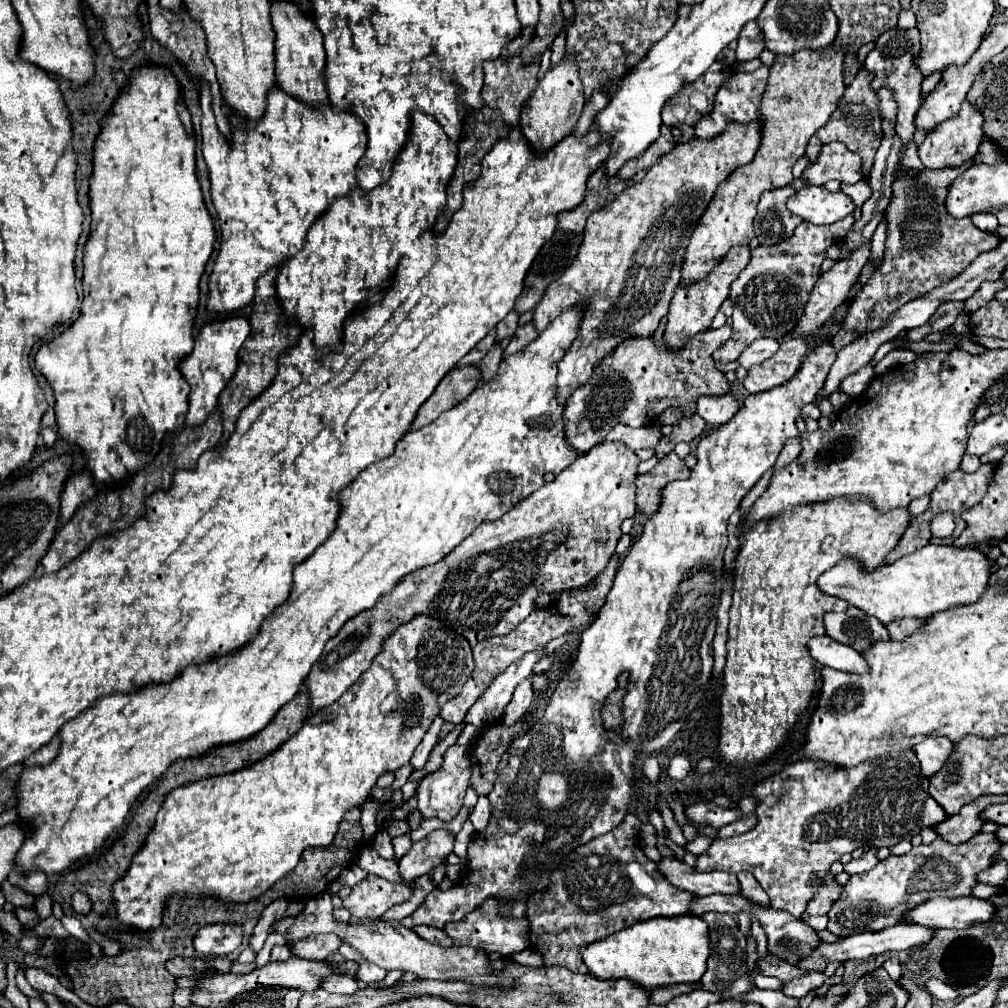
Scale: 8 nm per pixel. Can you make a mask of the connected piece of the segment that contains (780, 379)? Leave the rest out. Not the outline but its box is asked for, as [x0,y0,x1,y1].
[746,337,812,393]

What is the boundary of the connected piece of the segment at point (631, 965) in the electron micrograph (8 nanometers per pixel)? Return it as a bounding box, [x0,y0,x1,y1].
[582,915,710,987]

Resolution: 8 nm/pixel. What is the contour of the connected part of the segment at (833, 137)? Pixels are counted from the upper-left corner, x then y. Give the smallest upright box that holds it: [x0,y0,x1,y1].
[818,69,882,175]

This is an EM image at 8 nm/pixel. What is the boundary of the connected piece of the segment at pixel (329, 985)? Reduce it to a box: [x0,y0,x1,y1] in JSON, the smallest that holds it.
[322,975,358,993]

